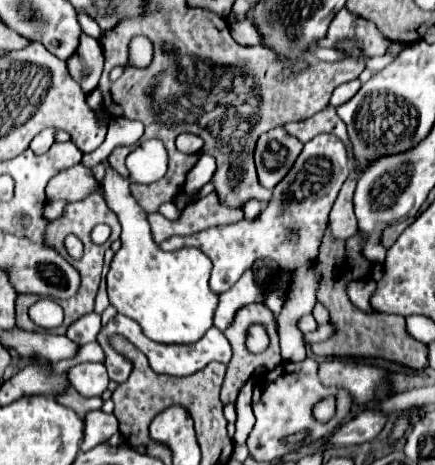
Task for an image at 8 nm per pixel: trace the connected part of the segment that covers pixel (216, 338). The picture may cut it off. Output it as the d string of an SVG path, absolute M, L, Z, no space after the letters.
M117 314L115 318L109 320L109 324L107 324L107 326L99 332L99 336L97 336L97 342L103 346L105 356L107 356L105 366L107 366L107 370L109 370L109 378L115 380L115 382L125 382L125 378L129 376L131 370L127 370L127 368L115 368L115 350L113 350L113 346L109 346L109 336L113 336L113 334L123 336L123 338L127 338L133 346L137 346L137 348L149 358L149 364L151 364L151 368L153 368L155 372L159 372L159 374L169 374L169 376L189 376L189 374L201 370L203 366L207 366L207 364L213 362L213 360L227 364L227 362L231 360L231 356L233 356L229 340L227 340L225 334L223 334L221 330L217 330L215 326L209 328L207 334L205 334L199 342L195 342L195 344L157 344L157 342L149 340L149 338L141 332L141 326L137 326L135 320L123 316L123 314Z

